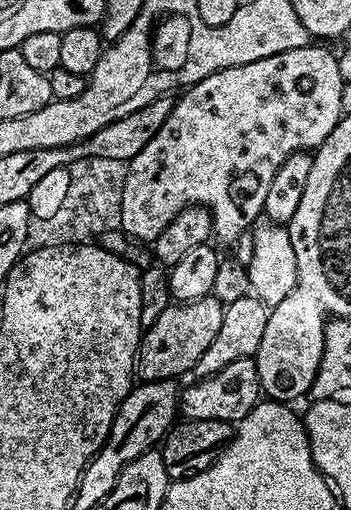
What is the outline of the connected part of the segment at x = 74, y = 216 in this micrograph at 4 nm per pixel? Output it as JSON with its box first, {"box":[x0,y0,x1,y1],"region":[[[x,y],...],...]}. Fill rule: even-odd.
{"box":[25,157,127,253],"region":[[[84,157],[68,167],[70,192],[57,214],[49,218],[29,219],[25,253],[42,248],[84,244],[99,238],[107,231],[117,230],[121,224],[122,188],[127,174],[127,163],[105,160],[102,157]]]}

